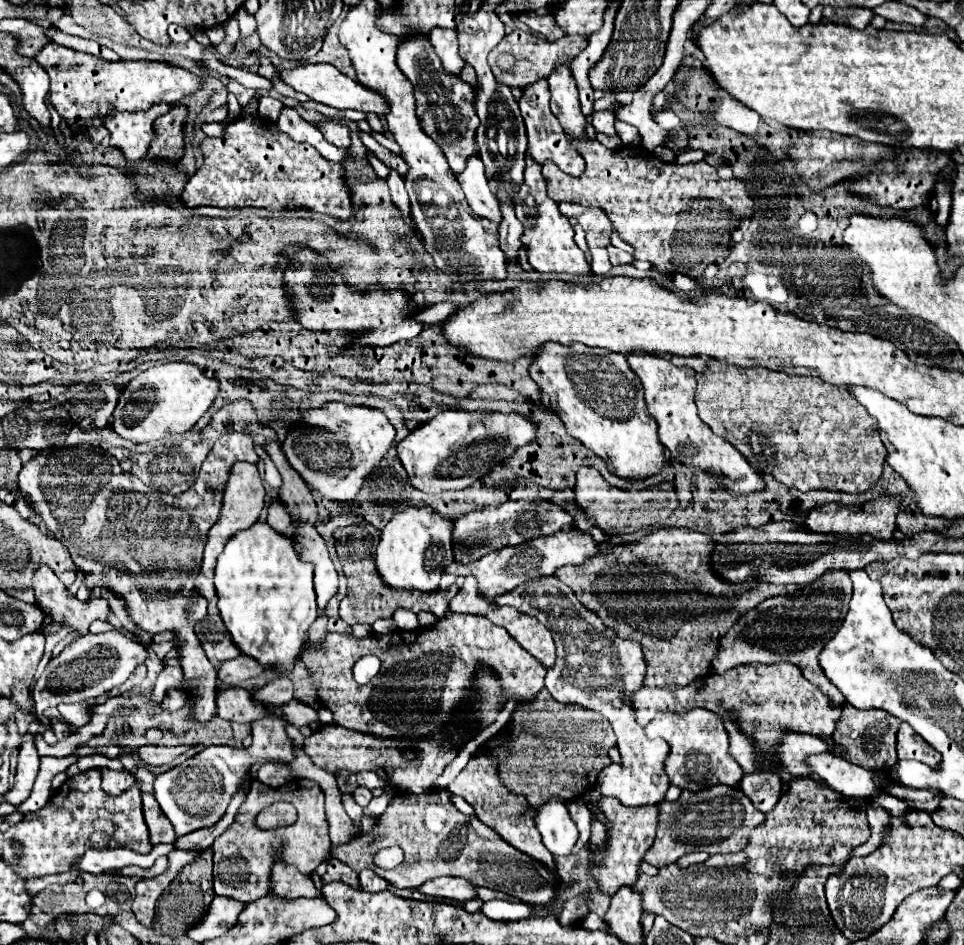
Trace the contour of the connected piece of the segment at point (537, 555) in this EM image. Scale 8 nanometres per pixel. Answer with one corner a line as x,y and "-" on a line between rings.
572,529
572,531
558,531
558,533
552,533
552,535
546,535
546,537
530,539
526,543
518,545
518,547
506,547
506,549
500,549
500,551
490,551
488,555
484,555
478,561
472,561
468,565
454,567
454,569
450,567
448,573
474,575
478,579
478,593
488,603
494,603
494,599
498,595
510,593
514,587
518,587
526,579
552,575
558,567
564,567
564,565
580,565
588,557
594,557
596,553
598,553
598,543
590,535

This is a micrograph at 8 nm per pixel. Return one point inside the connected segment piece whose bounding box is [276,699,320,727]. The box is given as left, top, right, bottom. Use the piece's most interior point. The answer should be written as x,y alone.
298,714

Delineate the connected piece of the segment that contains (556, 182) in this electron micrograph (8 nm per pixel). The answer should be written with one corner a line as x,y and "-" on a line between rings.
584,139
584,141
572,141
580,155
586,161
586,171
580,177
572,177
562,173
552,161
546,161
542,165
544,179
548,181
548,197
552,201
570,201
580,203
586,207
600,207
604,213
608,213
608,219
612,221
614,229
618,231
620,239
630,243
634,247
634,259
636,261
648,261
654,269
658,269
664,275
682,273
690,279
700,279
704,275
704,269
708,265
706,249
710,247
730,247
732,231
738,229
740,219
750,219
754,215
754,201
746,187
746,181
732,177
722,179
716,171
716,167
708,165
706,161
688,163
688,165
672,165
656,159
654,153
642,149
642,147
624,147
620,151
610,151
596,139

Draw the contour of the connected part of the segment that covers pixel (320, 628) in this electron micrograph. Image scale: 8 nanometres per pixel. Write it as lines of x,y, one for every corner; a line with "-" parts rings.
320,615
316,621
314,621
314,625
310,627
310,645
314,645
314,643
318,643
318,641
322,641
324,637
326,637
326,623
328,623
328,617
326,615

